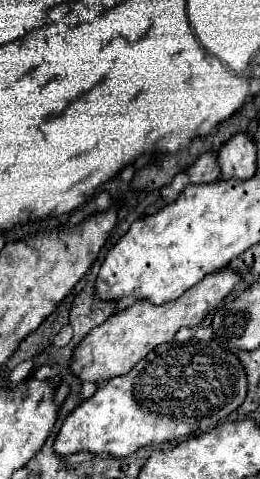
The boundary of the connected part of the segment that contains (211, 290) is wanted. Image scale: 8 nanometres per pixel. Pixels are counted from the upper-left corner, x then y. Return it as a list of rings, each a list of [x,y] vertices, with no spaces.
[[[226,267],[218,273],[208,273],[194,289],[188,289],[176,301],[168,301],[166,305],[150,305],[150,301],[136,301],[134,305],[122,309],[120,313],[112,315],[100,327],[96,327],[90,335],[74,351],[72,371],[82,381],[96,381],[104,383],[112,377],[128,373],[132,365],[144,359],[154,347],[160,343],[170,343],[180,327],[194,327],[198,325],[212,309],[220,305],[220,301],[240,283],[240,273]]]

